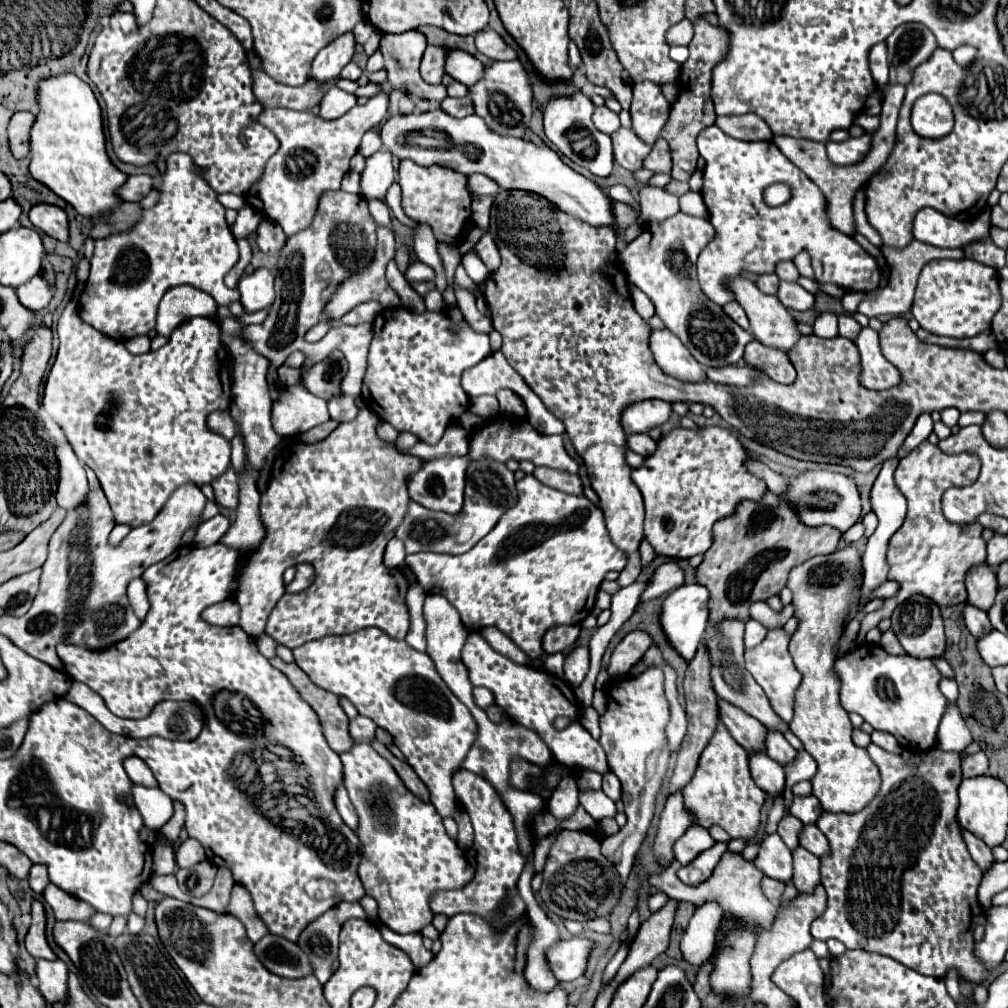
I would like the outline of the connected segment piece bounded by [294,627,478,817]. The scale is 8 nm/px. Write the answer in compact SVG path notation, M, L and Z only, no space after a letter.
M376 627L348 635L322 637L294 649L296 665L324 691L346 697L360 715L370 717L386 729L406 763L416 771L430 791L430 803L442 817L452 817L456 795L452 775L462 765L472 747L478 727L470 711L450 693L440 679L432 659L412 649L406 641L396 641Z

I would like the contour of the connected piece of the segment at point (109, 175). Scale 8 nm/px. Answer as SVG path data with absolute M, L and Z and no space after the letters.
M62 73L40 79L36 93L40 111L30 129L30 175L84 217L96 219L100 213L114 209L122 203L114 193L128 177L106 155L102 111L88 83L74 73Z

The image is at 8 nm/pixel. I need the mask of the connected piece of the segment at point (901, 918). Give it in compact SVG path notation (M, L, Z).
M870 743L868 753L878 765L882 787L878 795L858 813L822 813L818 829L830 843L830 855L820 857L822 885L828 893L826 911L812 923L812 937L820 941L838 939L846 949L866 949L900 961L902 965L932 977L944 977L950 965L960 969L960 977L974 985L990 973L974 957L974 909L980 909L976 891L982 871L970 857L956 819L958 785L962 781L960 755L938 747L920 753L918 765L908 765L900 755L888 753Z

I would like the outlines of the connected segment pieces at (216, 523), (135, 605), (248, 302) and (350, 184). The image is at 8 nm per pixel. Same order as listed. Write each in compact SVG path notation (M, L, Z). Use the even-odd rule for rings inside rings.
M216 515L216 517L212 517L212 519L204 521L204 523L198 523L196 545L208 547L212 543L218 543L228 527L230 527L230 521L224 515Z
M134 579L128 583L128 599L130 599L130 605L136 613L136 617L142 621L148 613L148 597L146 597L146 583L142 579Z
M256 269L252 275L240 279L238 291L246 313L266 309L274 303L274 275L268 269Z
M350 170L342 180L341 189L348 193L360 193L360 174Z

